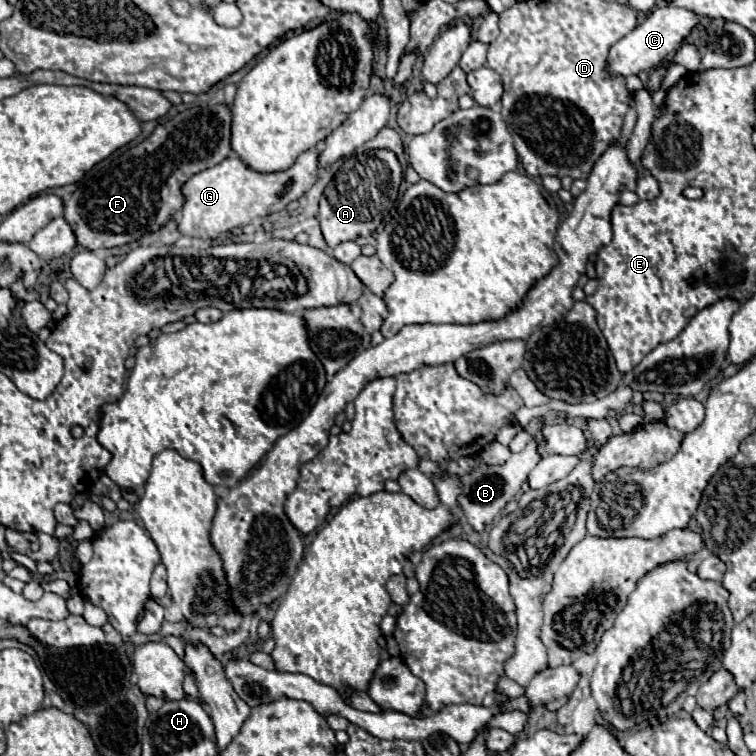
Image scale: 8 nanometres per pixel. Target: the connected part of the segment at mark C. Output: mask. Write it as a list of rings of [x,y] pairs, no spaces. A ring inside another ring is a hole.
[[[674,5],[654,9],[648,19],[644,19],[632,33],[628,33],[610,49],[608,55],[610,73],[628,77],[628,75],[638,75],[640,71],[652,72],[658,66],[669,63],[676,49],[682,45],[686,37],[690,37],[692,29],[698,23],[700,23],[700,15],[690,9],[680,9]]]

